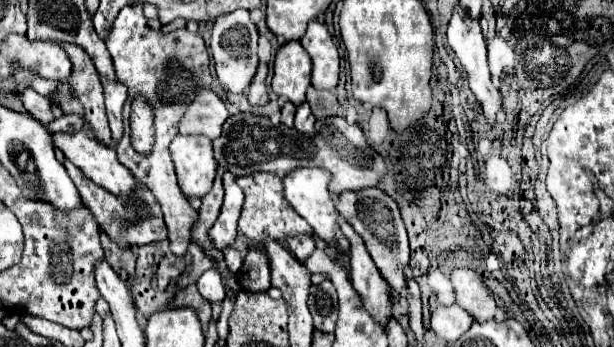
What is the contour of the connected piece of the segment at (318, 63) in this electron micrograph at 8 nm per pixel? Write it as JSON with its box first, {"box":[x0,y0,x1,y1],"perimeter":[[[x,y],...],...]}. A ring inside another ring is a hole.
{"box":[301,19,339,89],"perimeter":[[[313,19],[301,39],[301,45],[313,61],[311,85],[315,89],[333,89],[339,81],[339,53],[325,23]]]}

